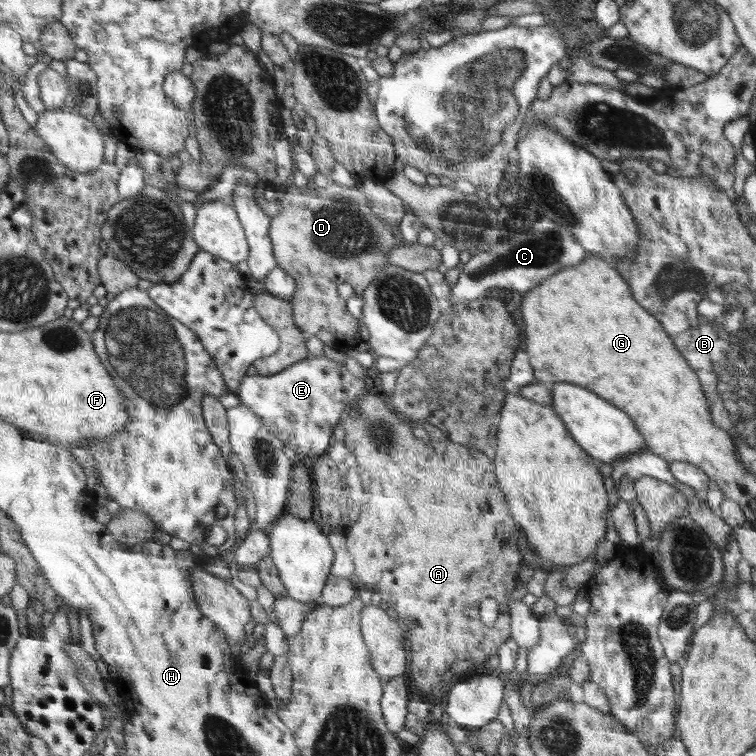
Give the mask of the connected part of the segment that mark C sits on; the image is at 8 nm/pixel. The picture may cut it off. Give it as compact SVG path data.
M546 218L538 222L536 228L530 228L524 234L512 236L506 242L498 241L490 245L488 251L473 254L462 267L457 283L451 286L451 296L445 299L445 305L475 300L482 292L491 288L508 288L524 294L540 286L552 274L580 264L586 256L585 247L568 228Z

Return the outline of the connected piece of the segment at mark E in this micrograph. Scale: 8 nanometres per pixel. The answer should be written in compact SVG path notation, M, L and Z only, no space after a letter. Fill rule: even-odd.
M324 355L306 357L292 367L270 376L246 375L237 388L236 395L241 403L249 406L260 418L262 424L277 436L288 448L296 452L299 460L305 457L319 457L326 452L326 448L332 442L332 428L336 426L336 418L342 416L344 408L350 402L356 402L354 398L364 394L364 377L352 376L342 363L328 359Z

